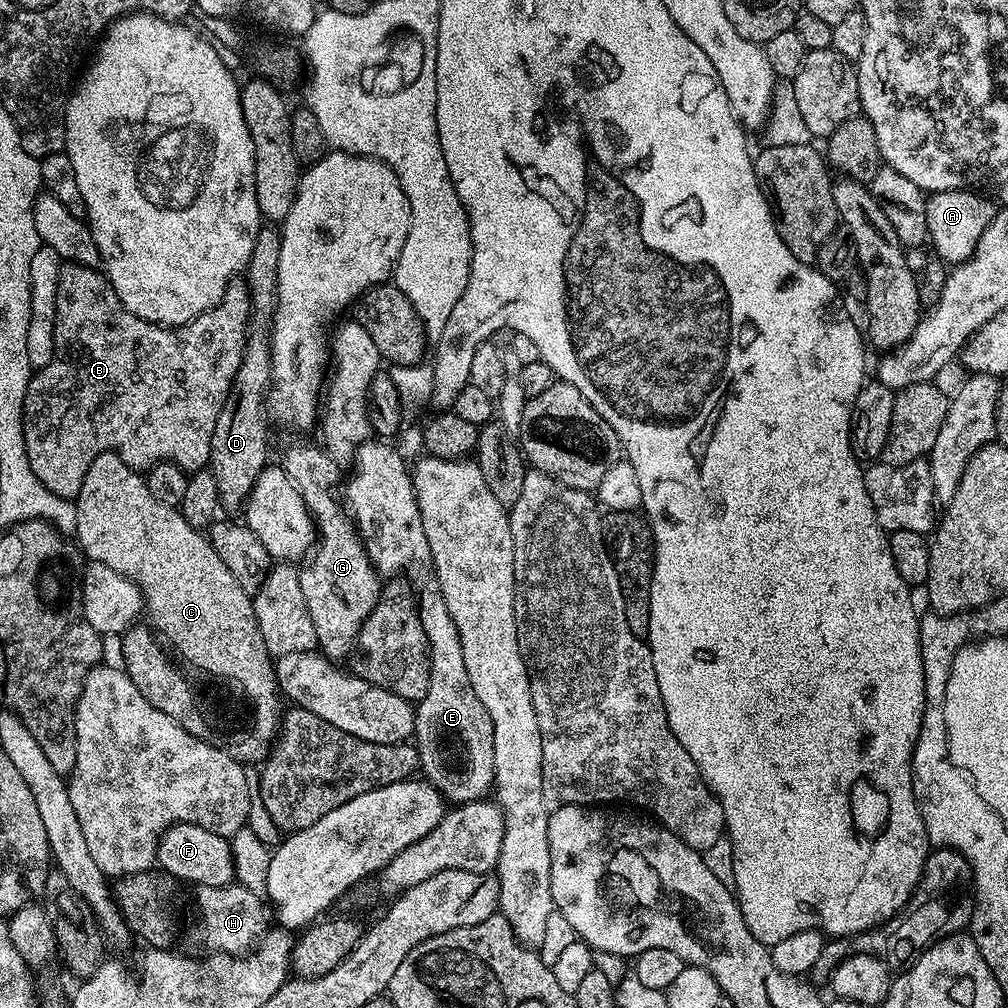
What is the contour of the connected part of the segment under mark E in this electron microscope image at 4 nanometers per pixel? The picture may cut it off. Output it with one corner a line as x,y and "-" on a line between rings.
372,438
357,448
350,465
352,477
349,480
347,477
342,496
355,523
356,533
364,543
368,560
377,573
387,578
413,568
424,583
418,595
418,607
422,630
428,639
432,669
430,686
415,705
415,755
419,767
420,764
424,767
423,779
433,784
445,801
453,805
470,804
485,799
496,783
494,726
486,706
478,702
478,694
474,694
474,686
470,686
458,626
454,626
454,618
450,618
450,610
446,610
440,585
430,571
432,555
426,542
426,530
422,530
422,514
418,510
409,465
404,465
403,458
388,444
391,443

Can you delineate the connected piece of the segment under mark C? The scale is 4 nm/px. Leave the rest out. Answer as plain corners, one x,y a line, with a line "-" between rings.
112,452
102,454
98,458
94,458
94,462
90,462
90,470
86,470
86,478
82,478
82,490
76,495
74,503
78,514
78,526
74,533
74,540
81,553
88,560
106,562
106,566
110,566
110,570
118,570
118,574
130,578
140,588
142,604
146,609
146,616
148,612
148,620
152,625
147,628
143,622
140,622
123,633
124,645
121,646
120,652
124,655
123,671
128,673
134,686
138,686
138,690
146,698
146,702
150,702
158,710
162,710
162,714
174,718
174,722
178,722
178,726
182,726
184,732
194,734
194,738
204,740
215,748
222,749
226,754
230,754
230,758
234,758
242,765
251,766
256,763
259,765
267,760
268,753
276,743
282,719
282,707
280,708
282,696
278,691
274,660
269,656
266,646
262,642
262,634
258,630
258,622
254,618
252,596
246,590
242,590
242,586
238,586
238,581
234,579
234,574
230,574
230,570
226,570
226,562
222,562
222,558
218,558
211,540
201,529
190,526
190,522
186,522
186,518
182,518
180,511
158,502
158,498
154,498
154,494
150,494
147,479
137,469
126,466
126,462
122,462
122,458
118,458

